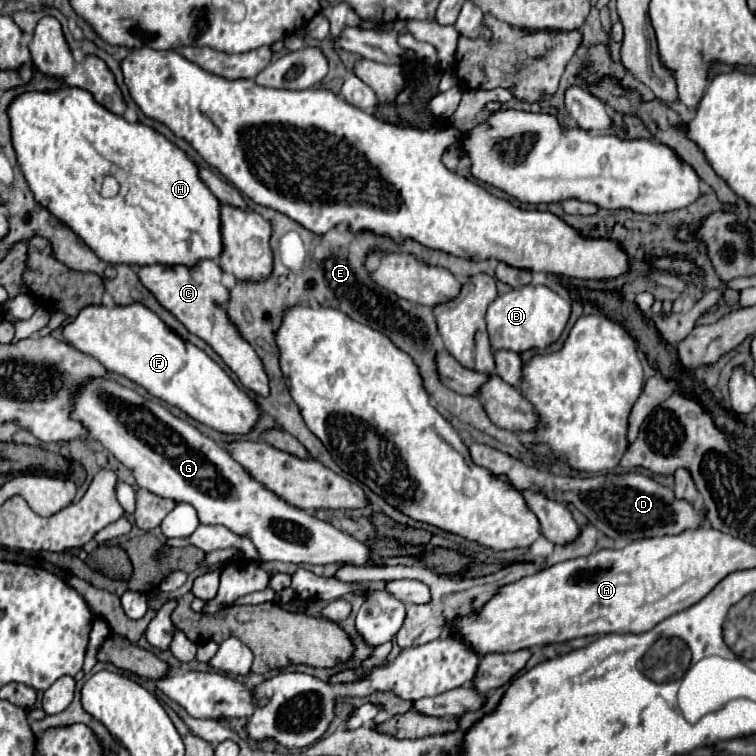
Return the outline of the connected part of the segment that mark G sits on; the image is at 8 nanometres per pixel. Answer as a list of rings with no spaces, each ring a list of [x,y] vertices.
[[[97,378],[91,380],[87,386],[79,390],[79,396],[75,400],[75,420],[81,420],[83,426],[91,432],[91,436],[101,442],[121,464],[125,464],[137,484],[161,498],[171,498],[175,502],[187,502],[191,504],[201,524],[221,524],[229,528],[231,532],[249,538],[263,562],[279,560],[279,562],[293,562],[293,564],[355,564],[363,566],[369,560],[369,548],[351,538],[349,534],[337,530],[333,524],[315,518],[313,514],[295,508],[293,504],[287,504],[281,496],[275,496],[269,488],[263,488],[259,480],[255,480],[239,462],[235,462],[225,448],[221,448],[217,442],[201,434],[195,426],[189,422],[173,416],[167,408],[161,404],[147,400],[139,396],[137,392],[121,386],[119,382],[111,378]]]

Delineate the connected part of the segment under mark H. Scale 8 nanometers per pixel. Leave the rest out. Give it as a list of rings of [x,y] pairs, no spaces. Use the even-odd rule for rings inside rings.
[[[63,86],[57,92],[27,92],[27,94],[19,96],[9,106],[9,118],[11,118],[11,132],[13,132],[13,146],[17,152],[17,162],[19,162],[19,168],[23,170],[23,174],[27,178],[31,192],[35,194],[35,200],[41,206],[45,206],[47,210],[51,210],[51,214],[57,216],[63,224],[67,224],[101,260],[105,260],[109,264],[131,264],[131,266],[151,266],[151,264],[175,266],[175,264],[183,264],[187,268],[193,268],[195,264],[199,264],[203,260],[213,260],[213,258],[221,256],[221,252],[223,252],[223,238],[219,232],[221,202],[209,190],[209,186],[201,180],[199,166],[179,146],[175,146],[171,140],[167,140],[155,128],[145,126],[141,122],[127,122],[123,116],[117,116],[117,114],[105,110],[101,104],[97,104],[87,90],[69,88],[69,86]],[[105,176],[115,176],[115,180],[121,186],[119,194],[113,198],[103,198],[99,194]]]

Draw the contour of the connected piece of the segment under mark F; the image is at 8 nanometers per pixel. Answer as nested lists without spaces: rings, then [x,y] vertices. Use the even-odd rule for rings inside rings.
[[[141,302],[127,306],[87,306],[63,326],[63,338],[79,352],[99,360],[109,372],[143,386],[151,396],[181,408],[187,416],[225,434],[247,434],[259,418],[257,404],[237,388],[225,370],[201,348],[187,346]]]

